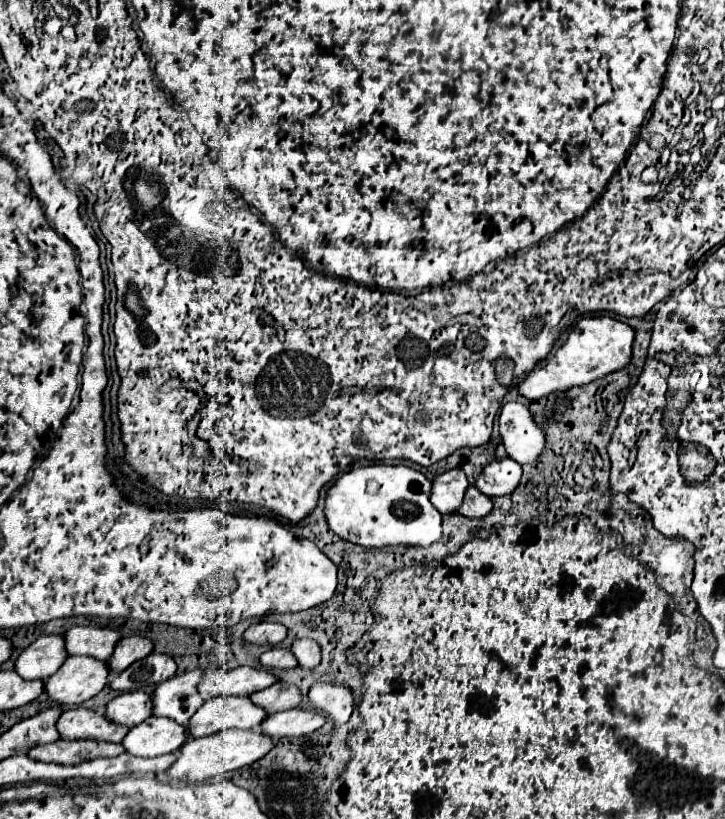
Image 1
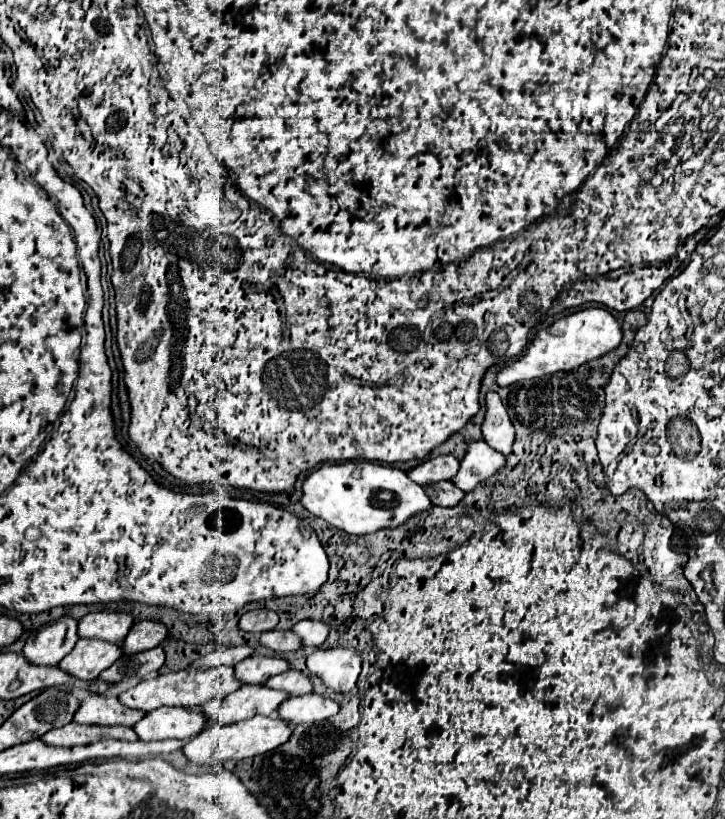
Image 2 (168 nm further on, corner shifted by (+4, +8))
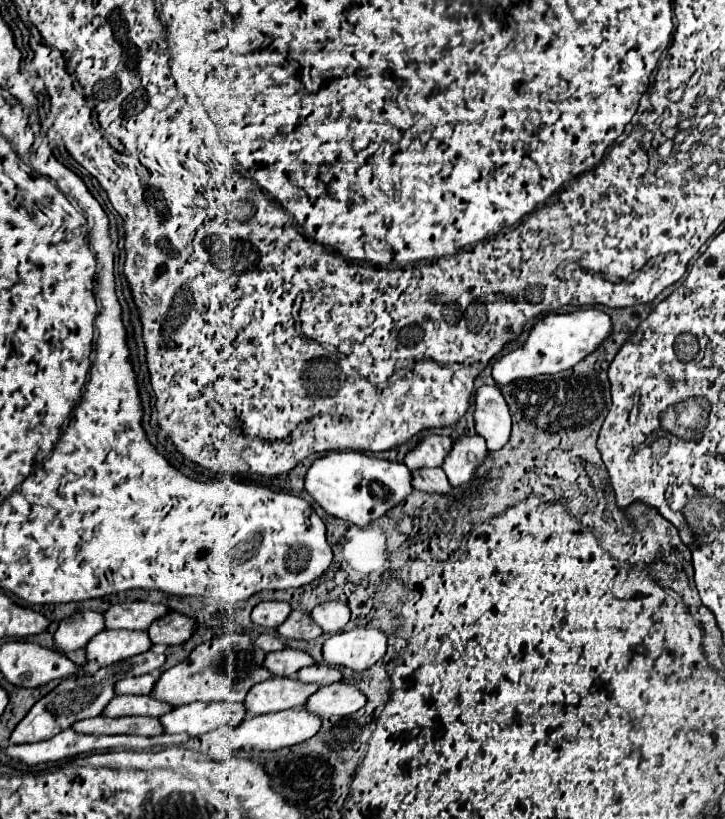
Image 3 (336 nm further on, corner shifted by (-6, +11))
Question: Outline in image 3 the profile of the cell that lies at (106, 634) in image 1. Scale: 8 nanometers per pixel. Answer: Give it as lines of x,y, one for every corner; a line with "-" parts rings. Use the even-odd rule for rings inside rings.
145,600
123,602
123,604
111,606
105,612
105,624
107,624
109,630
115,630
115,628
147,630
157,618
165,616
167,612
169,612
169,608
163,606
163,604
151,604
151,602
145,602

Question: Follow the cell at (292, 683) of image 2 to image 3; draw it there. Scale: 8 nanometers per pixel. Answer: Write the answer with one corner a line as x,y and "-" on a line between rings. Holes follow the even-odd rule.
313,664
313,666
307,666
307,668
301,668
295,678
299,682
317,682
321,686
325,684
333,684
333,682
339,682
343,678
341,670
337,666
329,666
329,664

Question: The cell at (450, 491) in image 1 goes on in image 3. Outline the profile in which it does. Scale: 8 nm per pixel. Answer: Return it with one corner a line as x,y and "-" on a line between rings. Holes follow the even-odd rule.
429,434
425,438
421,438
421,442
407,452
405,456
405,466
411,470
419,470
419,468
437,468
443,464
443,456
447,456
447,452
451,450
453,440
449,436
437,436
437,434

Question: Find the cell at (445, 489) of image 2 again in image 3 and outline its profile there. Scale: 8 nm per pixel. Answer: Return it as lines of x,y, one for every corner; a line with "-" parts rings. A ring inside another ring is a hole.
427,468
411,472
411,486
423,492
449,492
451,484
445,480
445,472
441,468

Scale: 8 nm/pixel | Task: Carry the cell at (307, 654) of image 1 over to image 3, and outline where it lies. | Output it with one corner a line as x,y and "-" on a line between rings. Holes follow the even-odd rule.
321,602
313,608
311,616
323,628
323,632
335,634
349,622
349,608
345,602

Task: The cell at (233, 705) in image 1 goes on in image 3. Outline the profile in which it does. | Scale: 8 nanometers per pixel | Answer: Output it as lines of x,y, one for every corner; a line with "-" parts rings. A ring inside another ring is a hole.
271,678
255,684
247,694
247,716
261,716
287,708
303,708
307,698
319,690
319,684
303,684
295,678

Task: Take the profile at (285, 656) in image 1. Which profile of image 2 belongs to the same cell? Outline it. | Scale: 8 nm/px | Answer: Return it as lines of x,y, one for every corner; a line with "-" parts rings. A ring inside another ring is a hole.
265,631
261,635
261,645
275,651
275,653
287,653
287,651
297,651
301,647
301,639
293,635
293,631

